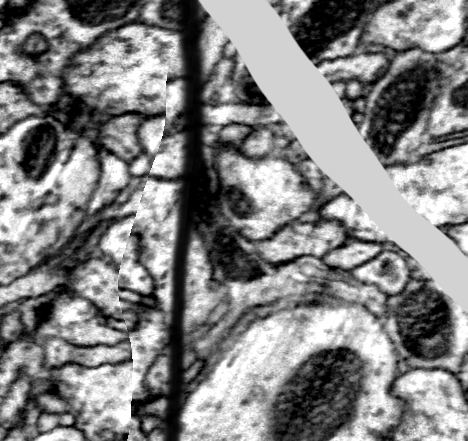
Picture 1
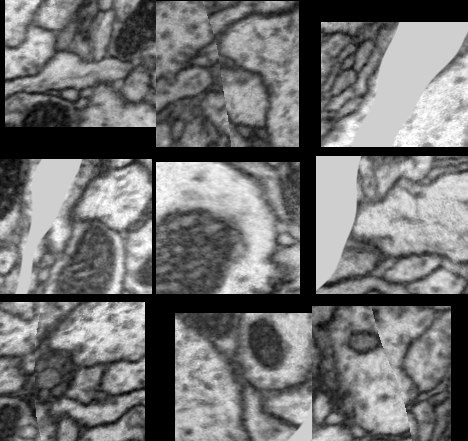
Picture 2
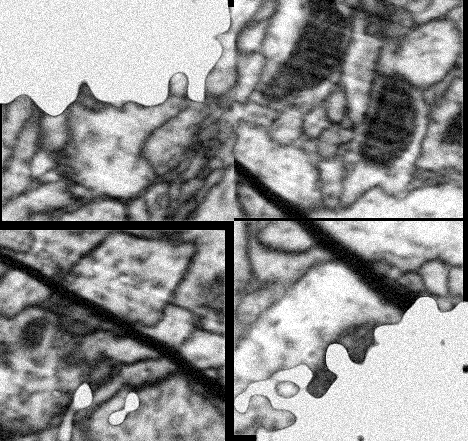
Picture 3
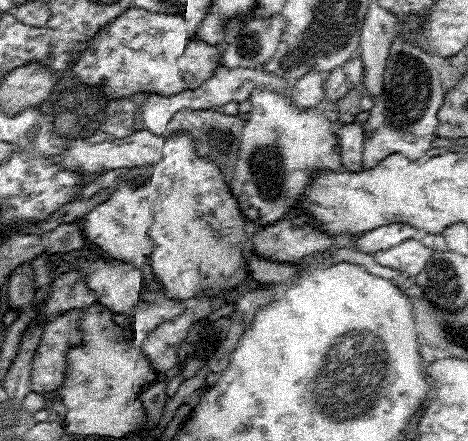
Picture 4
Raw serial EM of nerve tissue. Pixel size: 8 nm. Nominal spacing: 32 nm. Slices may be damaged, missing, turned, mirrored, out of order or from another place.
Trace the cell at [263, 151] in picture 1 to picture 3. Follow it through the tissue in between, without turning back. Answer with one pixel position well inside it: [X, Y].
[290, 127]

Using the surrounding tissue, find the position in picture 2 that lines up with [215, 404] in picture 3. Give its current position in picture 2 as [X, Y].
[210, 335]

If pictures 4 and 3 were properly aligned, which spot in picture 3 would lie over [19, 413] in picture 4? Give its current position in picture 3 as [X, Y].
[28, 172]

